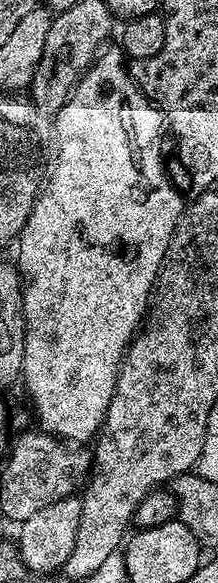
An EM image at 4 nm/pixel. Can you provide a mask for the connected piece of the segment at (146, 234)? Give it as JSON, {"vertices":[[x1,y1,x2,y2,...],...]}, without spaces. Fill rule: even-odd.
{"vertices":[[108,46,100,50,95,56,95,62,80,74,78,83,71,91,71,96,65,105,53,117,53,151,55,147,55,168,50,168,49,178,40,190,39,198,35,200,33,209,29,213,23,232,19,234,19,259,17,266,19,274,25,284,23,289,23,373,22,386,27,386,27,395,31,398,31,407,35,410,38,430,47,435,55,435,58,439,66,439,68,443,87,445,98,436,103,419,107,416,109,401,115,392,115,376,119,373,119,365,133,338,140,330,135,321,139,318,139,311,147,309,149,304,143,299,147,293,147,286,159,277,160,265,165,253,169,249,171,235,175,233,175,226,179,224,179,217,185,210,185,199,179,196,179,191,173,184,161,181,154,186,145,183,145,177,159,177,163,173,163,155,159,150,163,143,159,134,165,131,165,116,150,99,143,96,143,91,131,76,125,56,118,46],[124,241,130,250,139,254,139,258,131,262,116,258,117,244]]}

